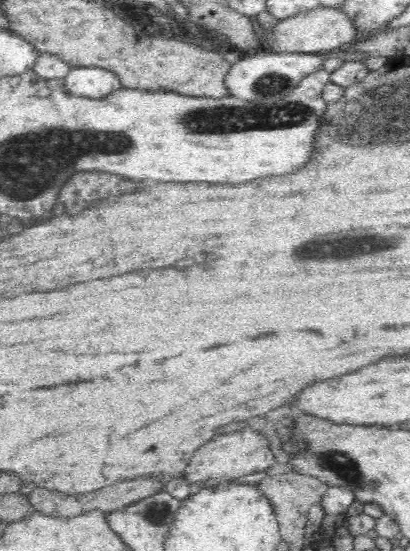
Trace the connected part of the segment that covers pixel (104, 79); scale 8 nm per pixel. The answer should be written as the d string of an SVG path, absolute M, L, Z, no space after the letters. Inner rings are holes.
M100 66L71 68L65 77L70 93L80 97L100 98L122 87L120 78L112 70Z

